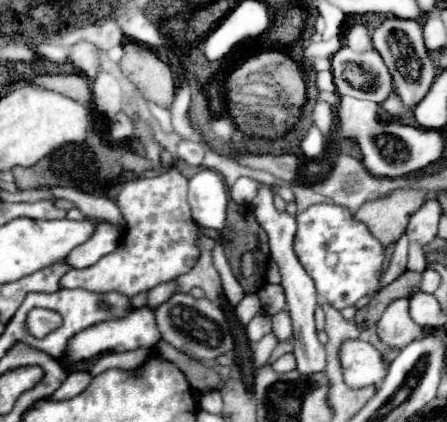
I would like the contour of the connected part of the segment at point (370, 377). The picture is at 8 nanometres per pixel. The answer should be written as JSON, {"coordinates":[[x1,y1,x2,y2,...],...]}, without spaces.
{"coordinates":[[349,339,341,343,339,361,349,389,373,385,375,381,383,379,387,371,387,367,381,361,381,351,359,339]]}

